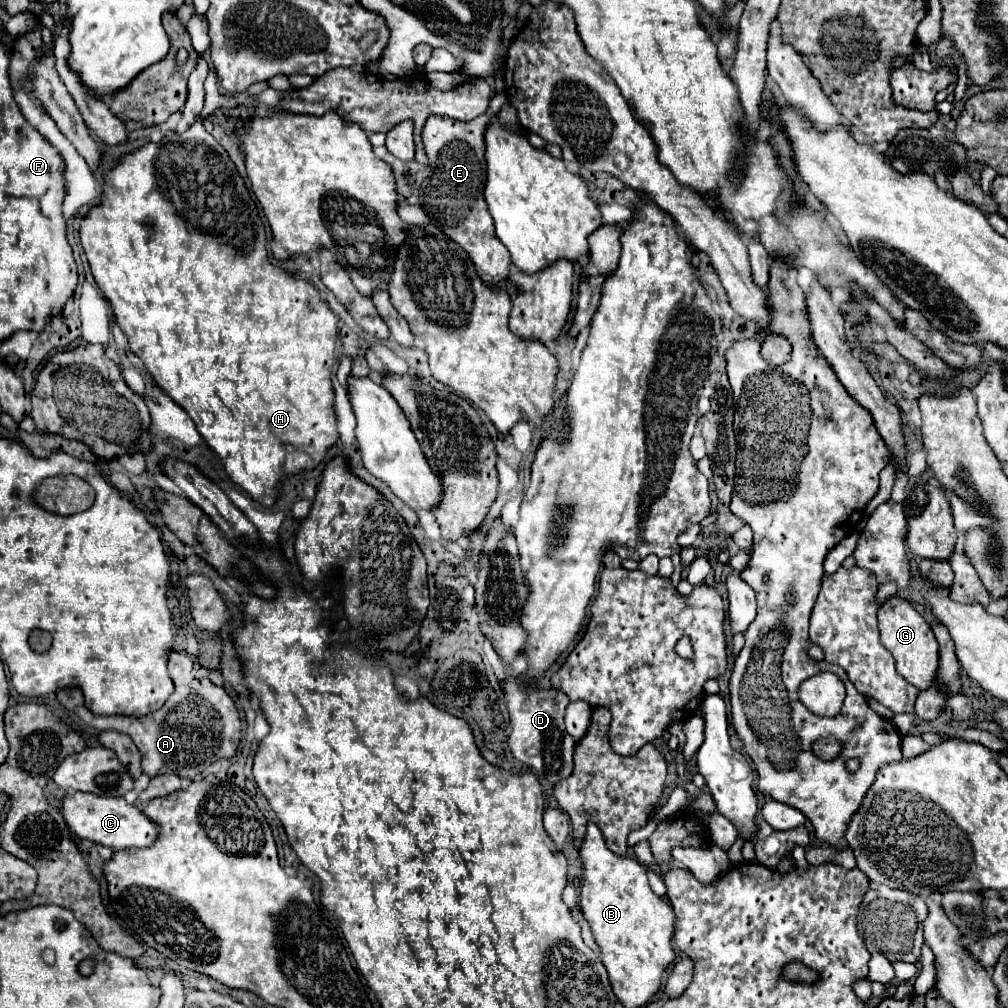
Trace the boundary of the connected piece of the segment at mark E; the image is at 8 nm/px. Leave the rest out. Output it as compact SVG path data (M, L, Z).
M498 92L492 98L492 106L486 114L472 122L458 122L452 118L428 118L422 140L430 158L430 174L420 188L420 204L432 218L432 222L454 242L458 242L472 258L478 276L488 286L498 286L508 278L510 256L504 244L494 234L492 216L484 200L486 184L486 158L484 158L484 132L492 122L494 114L506 102L506 94Z

